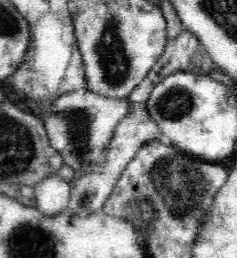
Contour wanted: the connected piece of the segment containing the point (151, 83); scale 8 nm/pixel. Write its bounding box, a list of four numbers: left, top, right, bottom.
[127,30,215,103]

